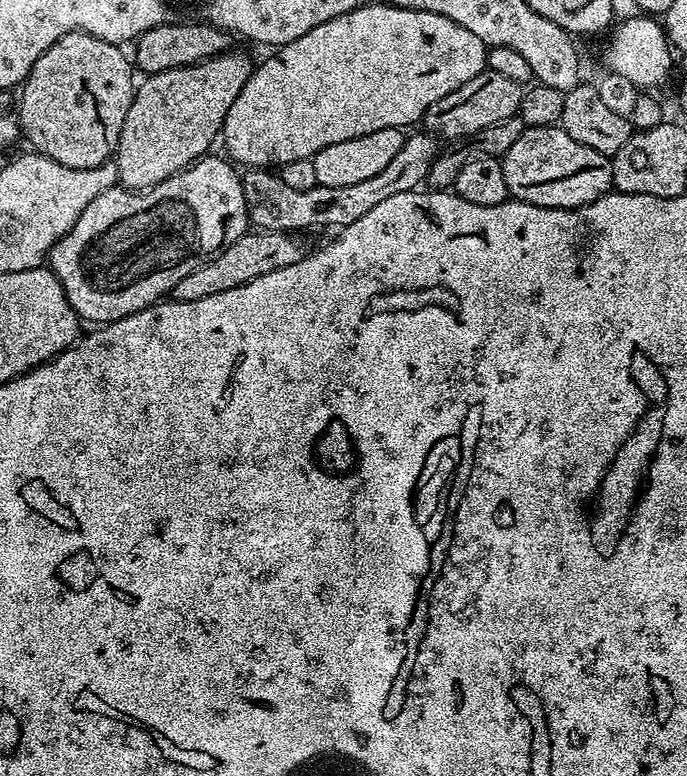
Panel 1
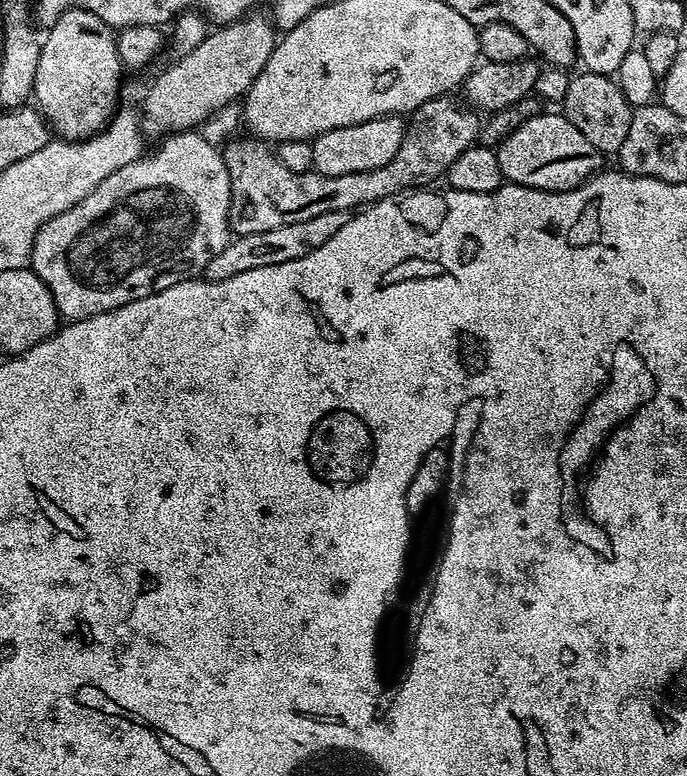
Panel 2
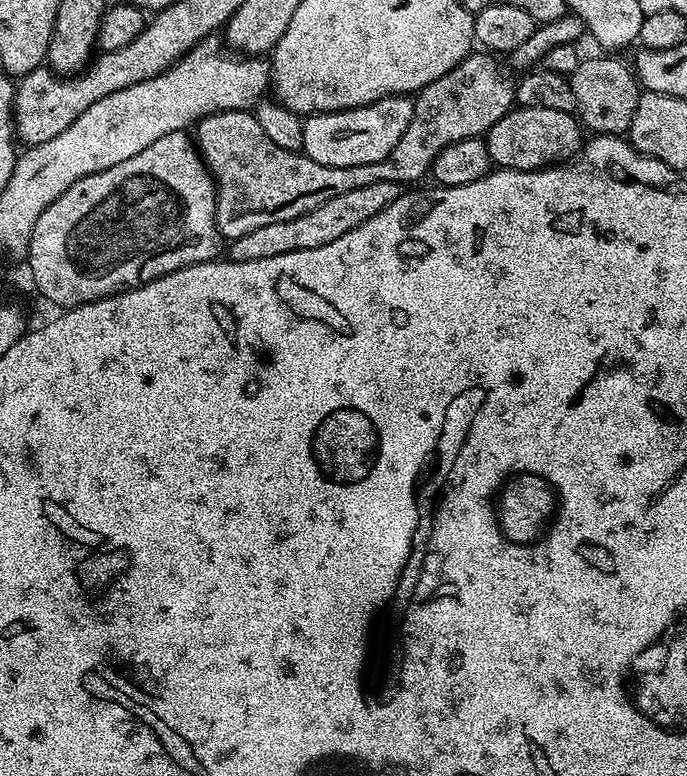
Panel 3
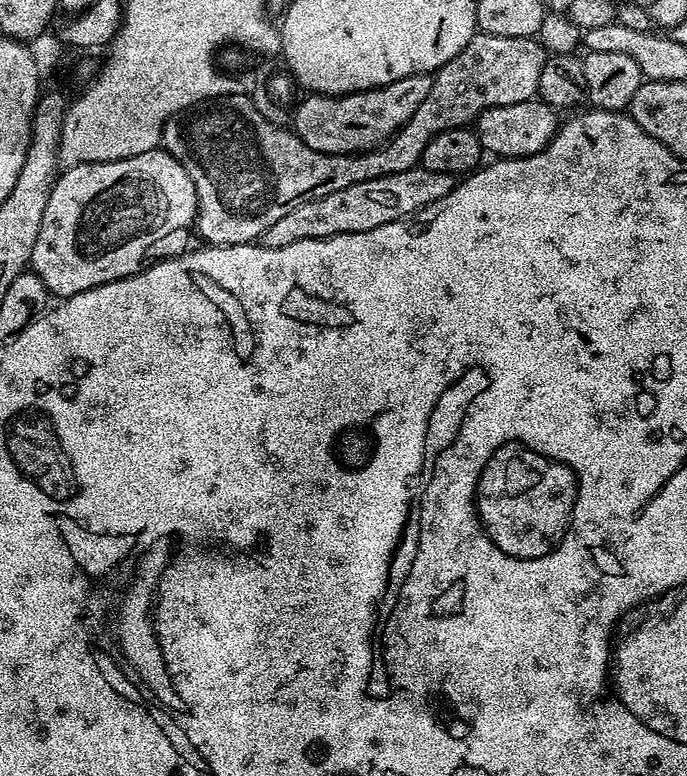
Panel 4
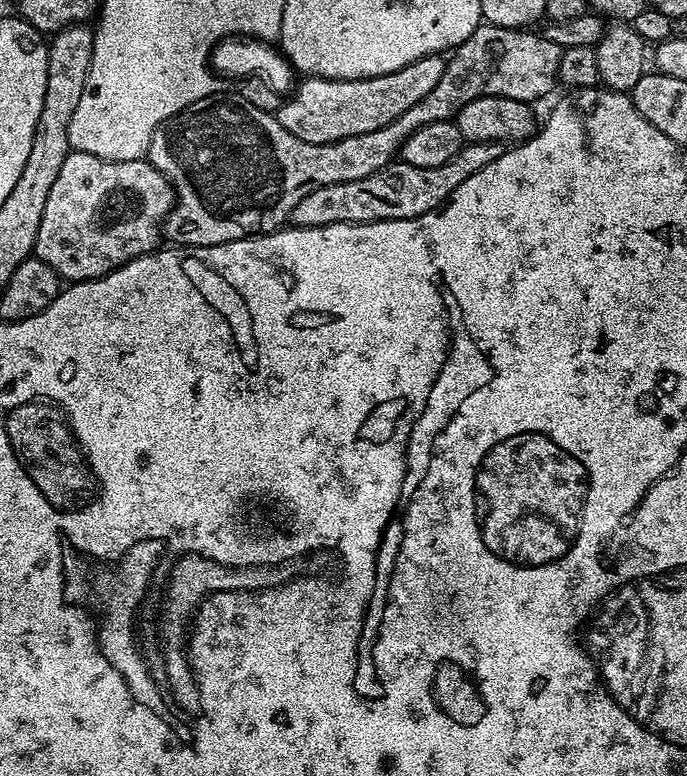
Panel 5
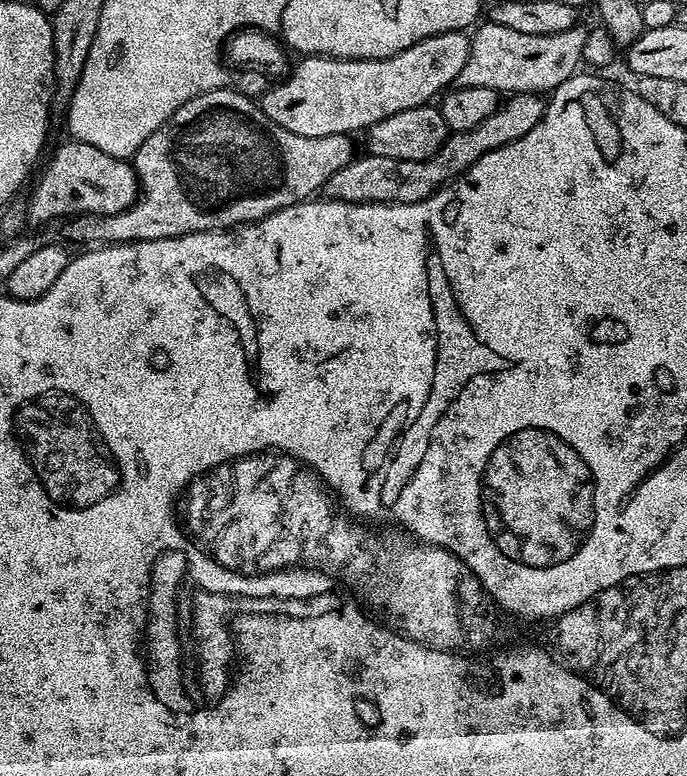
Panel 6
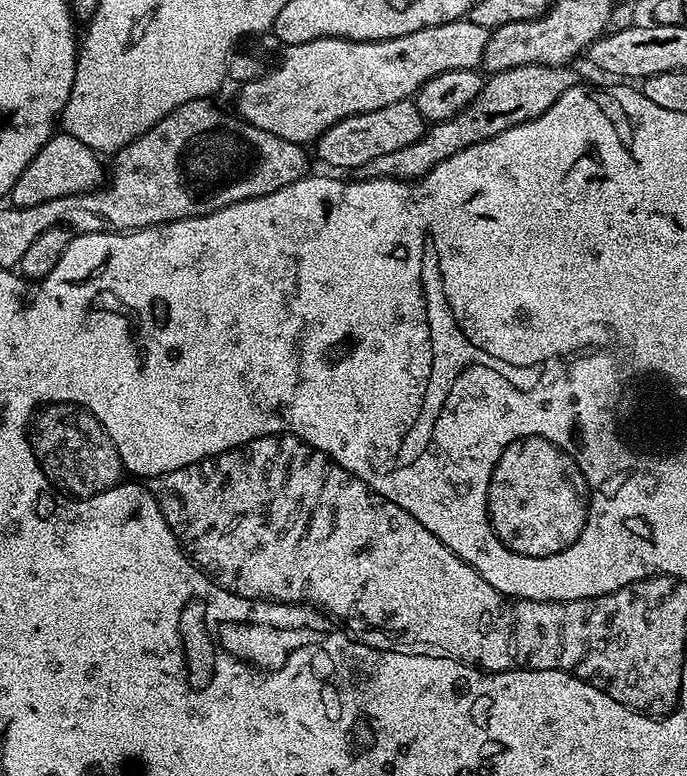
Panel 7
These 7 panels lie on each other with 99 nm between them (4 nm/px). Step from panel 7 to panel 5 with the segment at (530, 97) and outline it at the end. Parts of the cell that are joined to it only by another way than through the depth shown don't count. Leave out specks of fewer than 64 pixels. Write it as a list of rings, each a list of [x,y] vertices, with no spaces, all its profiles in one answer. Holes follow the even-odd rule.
[[[483,140],[473,144],[465,143],[464,147],[442,166],[419,168],[403,162],[393,162],[381,168],[368,178],[358,178],[356,182],[338,182],[310,190],[298,206],[294,206],[290,220],[295,227],[324,226],[326,224],[369,224],[375,220],[405,220],[434,212],[478,170],[490,166],[494,158],[506,151],[503,143],[495,140]]]

